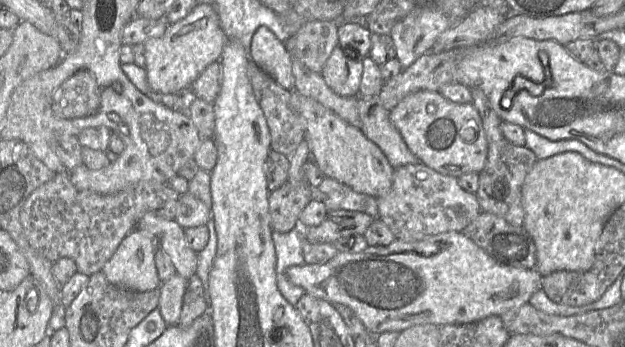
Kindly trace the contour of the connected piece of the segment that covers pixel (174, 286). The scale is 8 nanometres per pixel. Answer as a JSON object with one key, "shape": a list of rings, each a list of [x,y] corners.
{"shape":[[[175,273],[160,286],[159,308],[168,326],[177,325],[189,280]]]}

